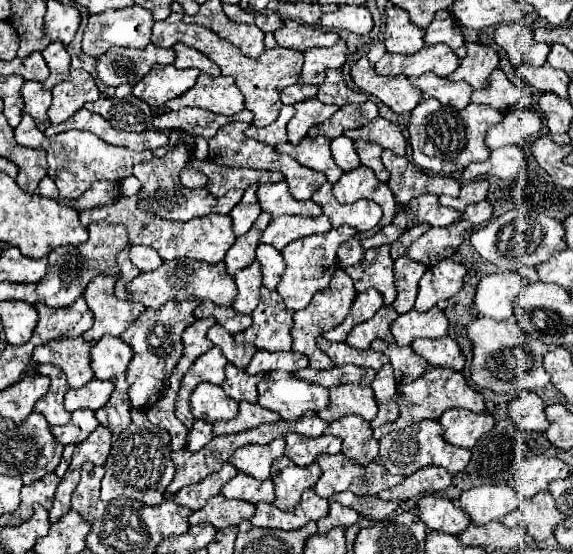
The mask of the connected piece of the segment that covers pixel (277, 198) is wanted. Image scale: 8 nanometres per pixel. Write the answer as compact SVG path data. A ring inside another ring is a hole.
M277 182L277 184L261 184L257 190L259 204L263 212L271 214L273 218L285 216L285 214L295 214L295 216L319 216L321 206L317 206L313 200L303 200L297 202L291 192L287 182Z

